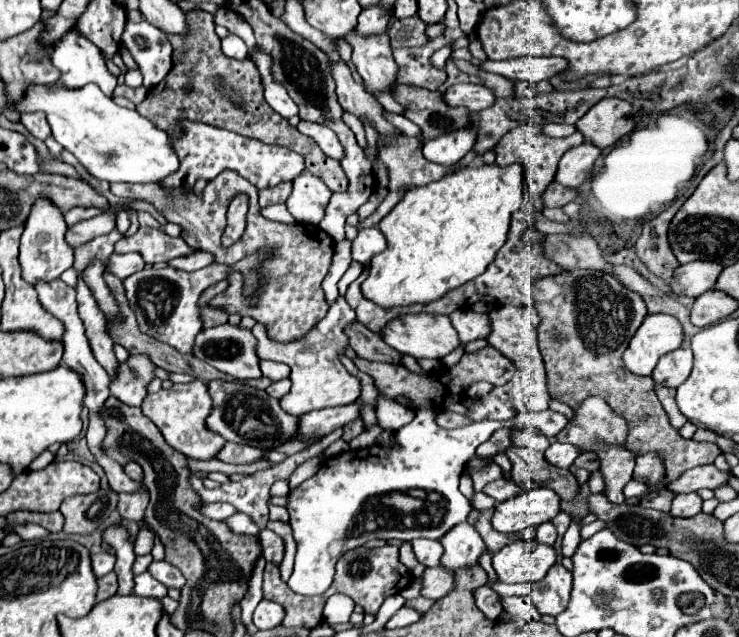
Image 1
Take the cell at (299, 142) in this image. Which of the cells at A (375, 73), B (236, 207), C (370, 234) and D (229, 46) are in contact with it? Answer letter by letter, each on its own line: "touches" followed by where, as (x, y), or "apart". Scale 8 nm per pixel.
A: apart
B: apart
C: apart
D: touches (228, 55)

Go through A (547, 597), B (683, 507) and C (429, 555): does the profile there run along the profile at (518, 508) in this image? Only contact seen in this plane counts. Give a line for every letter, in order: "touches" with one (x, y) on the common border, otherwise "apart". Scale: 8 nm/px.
A: apart
B: apart
C: apart

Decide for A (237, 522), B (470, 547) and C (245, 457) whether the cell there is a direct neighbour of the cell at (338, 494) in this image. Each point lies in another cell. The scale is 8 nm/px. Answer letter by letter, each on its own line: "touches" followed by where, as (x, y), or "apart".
A: apart
B: touches (451, 528)
C: apart

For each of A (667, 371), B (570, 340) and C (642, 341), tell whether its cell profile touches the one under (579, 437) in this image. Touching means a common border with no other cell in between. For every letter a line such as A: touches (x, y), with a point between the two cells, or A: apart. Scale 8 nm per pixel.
A: apart
B: touches (611, 409)
C: apart

